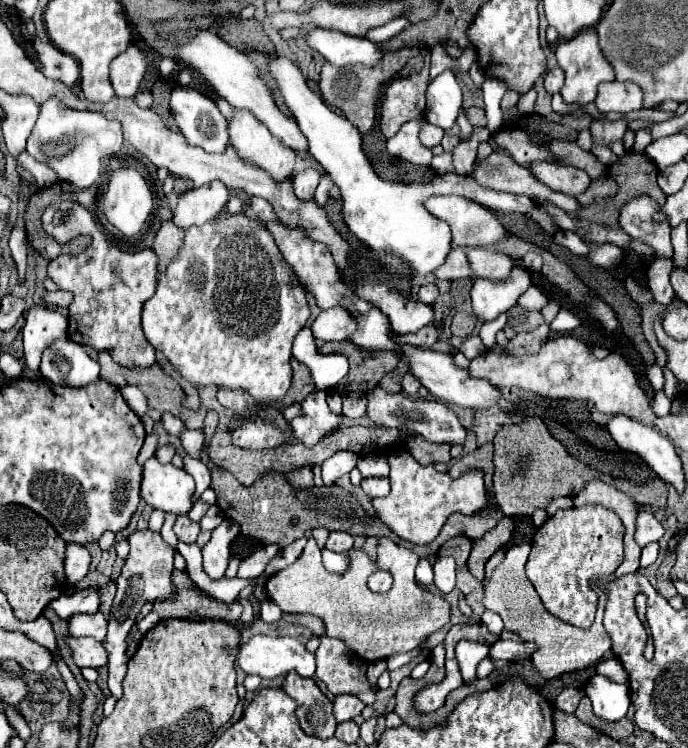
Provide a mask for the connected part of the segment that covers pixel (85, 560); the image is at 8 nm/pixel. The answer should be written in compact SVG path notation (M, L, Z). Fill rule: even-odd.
M68 544L66 546L64 570L66 570L66 580L70 586L78 584L86 576L88 564L90 564L90 554L84 546L80 546L80 544Z

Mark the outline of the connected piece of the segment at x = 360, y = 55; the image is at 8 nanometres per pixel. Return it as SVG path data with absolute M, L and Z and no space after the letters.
M314 28L306 32L306 42L334 66L360 64L374 68L386 56L384 44L376 44L366 38L346 36L342 32L332 32L326 28Z

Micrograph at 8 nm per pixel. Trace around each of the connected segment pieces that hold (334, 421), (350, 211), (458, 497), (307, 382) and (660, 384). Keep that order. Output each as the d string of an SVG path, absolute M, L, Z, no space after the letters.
M314 390L304 402L302 402L304 416L292 420L290 428L294 436L304 444L316 444L326 432L336 430L340 416L334 414L326 404L326 394Z
M268 54L266 64L284 104L308 140L310 154L322 164L324 172L330 174L334 184L342 190L342 212L352 234L374 252L386 252L402 258L406 264L410 264L416 276L434 276L436 268L448 260L448 252L452 250L452 230L446 222L438 220L424 208L428 198L456 194L502 214L528 214L530 208L534 208L532 198L480 188L470 176L436 174L430 182L382 180L362 150L362 136L358 128L352 126L344 116L334 114L322 102L322 98L308 88L298 66L280 54Z
M396 452L390 458L390 482L390 494L386 498L372 500L376 518L384 522L396 536L412 544L430 544L452 513L460 512L468 516L490 510L490 498L482 470L468 470L458 480L452 480L448 474L434 470L432 464L424 466L408 452Z
M292 360L292 368L294 368L294 378L292 378L292 388L286 396L286 404L302 402L314 390L308 368L304 368L304 364L300 364L298 360Z
M660 366L648 368L648 380L656 392L664 392L664 374L662 374Z

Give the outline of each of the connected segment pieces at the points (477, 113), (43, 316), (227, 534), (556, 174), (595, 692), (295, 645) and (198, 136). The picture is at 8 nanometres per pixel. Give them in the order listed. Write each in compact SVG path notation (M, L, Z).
M470 106L464 110L464 114L468 116L468 122L472 122L472 126L486 126L486 116L484 116L482 108Z
M44 304L32 306L32 310L26 318L26 326L22 328L26 366L30 370L38 370L42 350L52 340L64 338L66 330L68 330L68 320L62 314L46 308Z
M222 520L222 524L212 532L210 542L202 548L204 572L212 580L224 578L230 560L230 542L240 534L240 524L234 520Z
M540 162L540 164L532 164L530 172L548 188L568 194L572 198L578 198L582 192L586 192L592 182L584 170L574 166L556 166L556 164Z
M592 676L584 688L586 696L592 702L594 714L602 720L616 722L626 716L630 706L630 690L624 684L616 684L606 676Z
M252 636L248 642L240 642L236 648L232 650L224 650L228 652L228 656L234 656L234 660L240 664L240 668L246 674L256 674L260 678L276 678L276 676L284 676L290 670L296 670L300 676L304 678L312 678L316 672L316 662L314 662L314 654L310 654L296 638L290 636Z
M176 88L170 96L170 110L188 144L218 154L230 146L226 118L208 96L196 90Z

